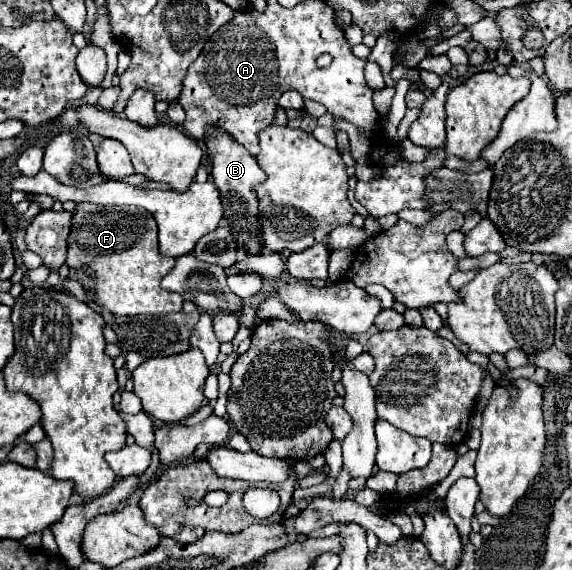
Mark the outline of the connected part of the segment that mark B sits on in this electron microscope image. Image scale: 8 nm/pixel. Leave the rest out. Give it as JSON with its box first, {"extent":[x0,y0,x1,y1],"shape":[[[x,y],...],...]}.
{"extent":[206,125,266,257],"shape":[[[216,125],[206,127],[206,149],[208,149],[208,161],[212,165],[212,177],[214,183],[220,191],[222,197],[222,205],[224,205],[224,219],[228,225],[232,225],[232,233],[234,237],[238,237],[238,253],[240,257],[246,255],[260,255],[262,247],[258,241],[258,199],[254,193],[254,185],[262,183],[266,179],[264,171],[260,169],[260,165],[256,163],[256,159],[242,147],[238,145],[238,141],[234,141],[234,137],[230,137],[230,133],[222,131]]]}

